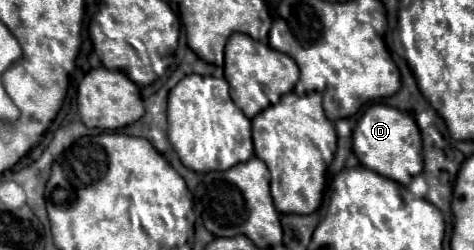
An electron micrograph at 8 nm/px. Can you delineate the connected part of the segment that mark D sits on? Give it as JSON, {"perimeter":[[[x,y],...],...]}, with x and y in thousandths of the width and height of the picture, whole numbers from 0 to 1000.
{"perimeter":[[[816,416],[778,424],[774,448],[753,488],[741,568],[745,568],[749,624],[770,672],[791,680],[795,696],[825,712],[850,744],[863,744],[867,720],[892,680],[884,512],[863,456],[829,424],[816,424]]]}

